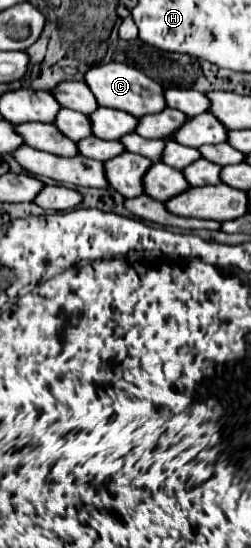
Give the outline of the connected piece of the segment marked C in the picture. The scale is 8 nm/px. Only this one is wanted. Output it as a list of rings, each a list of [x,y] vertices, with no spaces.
[[[109,62],[109,64],[103,64],[103,66],[91,68],[85,74],[85,82],[93,90],[99,106],[117,108],[117,110],[133,114],[135,118],[141,118],[141,116],[147,116],[147,114],[157,114],[157,112],[165,110],[165,106],[167,106],[165,92],[163,92],[161,84],[157,84],[155,80],[145,76],[141,70],[137,70],[133,66],[127,66],[127,64],[121,64],[121,62]]]

